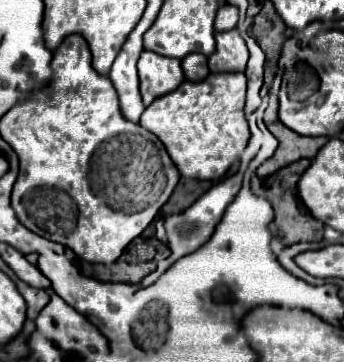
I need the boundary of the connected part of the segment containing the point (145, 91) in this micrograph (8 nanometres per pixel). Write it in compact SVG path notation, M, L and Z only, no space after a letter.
M145 50L139 58L139 80L143 104L149 106L155 98L175 90L185 80L185 74L177 58L165 58L157 52Z

